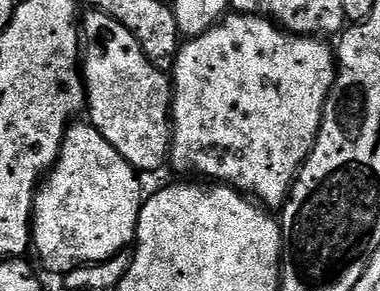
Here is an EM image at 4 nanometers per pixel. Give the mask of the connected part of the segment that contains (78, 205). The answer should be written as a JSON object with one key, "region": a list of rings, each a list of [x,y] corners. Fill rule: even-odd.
{"region":[[[89,122],[71,123],[66,129],[58,160],[46,173],[34,193],[32,217],[32,252],[38,255],[37,263],[50,272],[65,274],[82,264],[99,264],[125,253],[135,243],[138,234],[138,216],[142,212],[144,191],[139,173],[120,155]]]}

